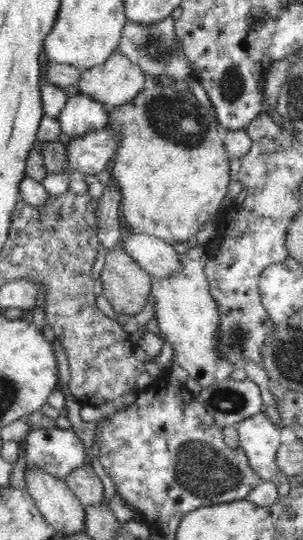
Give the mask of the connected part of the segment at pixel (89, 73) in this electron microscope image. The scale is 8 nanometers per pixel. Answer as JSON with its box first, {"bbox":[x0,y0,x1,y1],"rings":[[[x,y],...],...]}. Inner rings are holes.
{"bbox":[76,50,145,113],"rings":[[[117,50],[104,64],[86,68],[76,87],[79,94],[100,102],[110,113],[115,107],[134,100],[144,90],[145,75]]]}

